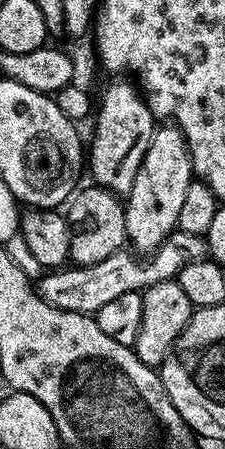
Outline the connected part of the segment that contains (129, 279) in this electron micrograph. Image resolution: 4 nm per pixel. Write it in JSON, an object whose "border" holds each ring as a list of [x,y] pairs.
{"border":[[[175,230],[155,252],[139,258],[133,251],[123,250],[116,254],[108,254],[104,262],[84,264],[81,266],[63,266],[57,270],[47,271],[37,277],[36,291],[44,302],[56,306],[60,310],[72,310],[89,316],[100,310],[100,306],[112,302],[120,294],[142,292],[151,288],[156,282],[164,282],[177,277],[188,262],[205,260],[208,249],[203,237],[196,234],[184,234]]]}

